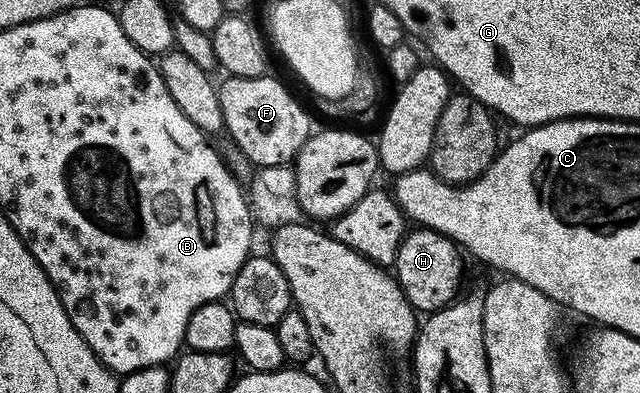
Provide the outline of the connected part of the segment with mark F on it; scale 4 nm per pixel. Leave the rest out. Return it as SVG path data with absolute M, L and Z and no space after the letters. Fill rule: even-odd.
M267 75L265 77L231 77L225 78L226 82L217 86L218 98L220 99L220 111L224 111L224 129L228 134L230 132L229 140L240 147L240 151L247 159L249 159L251 166L254 167L276 167L277 165L290 165L294 158L298 156L300 147L304 147L304 143L312 136L312 128L310 129L310 117L306 114L306 109L277 81L273 75Z

